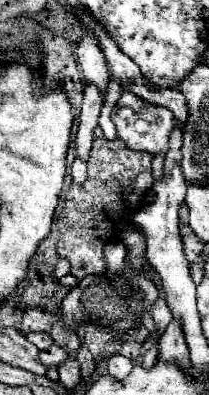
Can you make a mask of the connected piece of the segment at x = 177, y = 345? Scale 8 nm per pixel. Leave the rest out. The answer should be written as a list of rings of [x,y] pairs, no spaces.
[[[174,317],[172,323],[162,333],[158,357],[160,359],[168,359],[168,361],[178,361],[186,371],[192,369],[190,357],[188,357],[188,345],[186,345],[184,331],[182,331],[182,319],[180,317]]]

